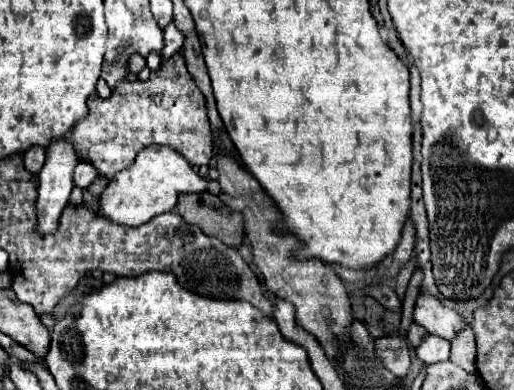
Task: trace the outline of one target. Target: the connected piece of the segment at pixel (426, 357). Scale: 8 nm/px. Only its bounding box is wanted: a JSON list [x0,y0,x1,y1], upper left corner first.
[415,334,449,364]

